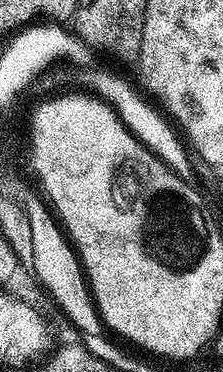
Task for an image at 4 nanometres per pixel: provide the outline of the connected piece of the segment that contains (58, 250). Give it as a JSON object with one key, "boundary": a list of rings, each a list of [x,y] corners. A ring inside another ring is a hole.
{"boundary":[[[39,192],[31,196],[29,212],[31,212],[31,222],[33,222],[32,241],[34,241],[32,271],[35,270],[40,282],[49,289],[50,294],[64,314],[82,335],[101,334],[103,332],[103,321],[99,317],[98,307],[94,303],[94,297],[90,292],[78,253]]]}

